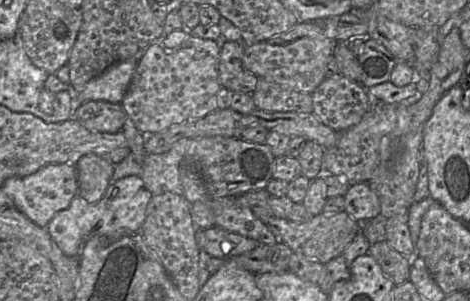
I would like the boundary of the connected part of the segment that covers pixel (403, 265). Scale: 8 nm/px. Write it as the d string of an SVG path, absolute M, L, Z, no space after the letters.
M386 241L376 242L370 245L368 254L375 259L385 275L395 285L400 285L409 280L409 258L391 248Z

